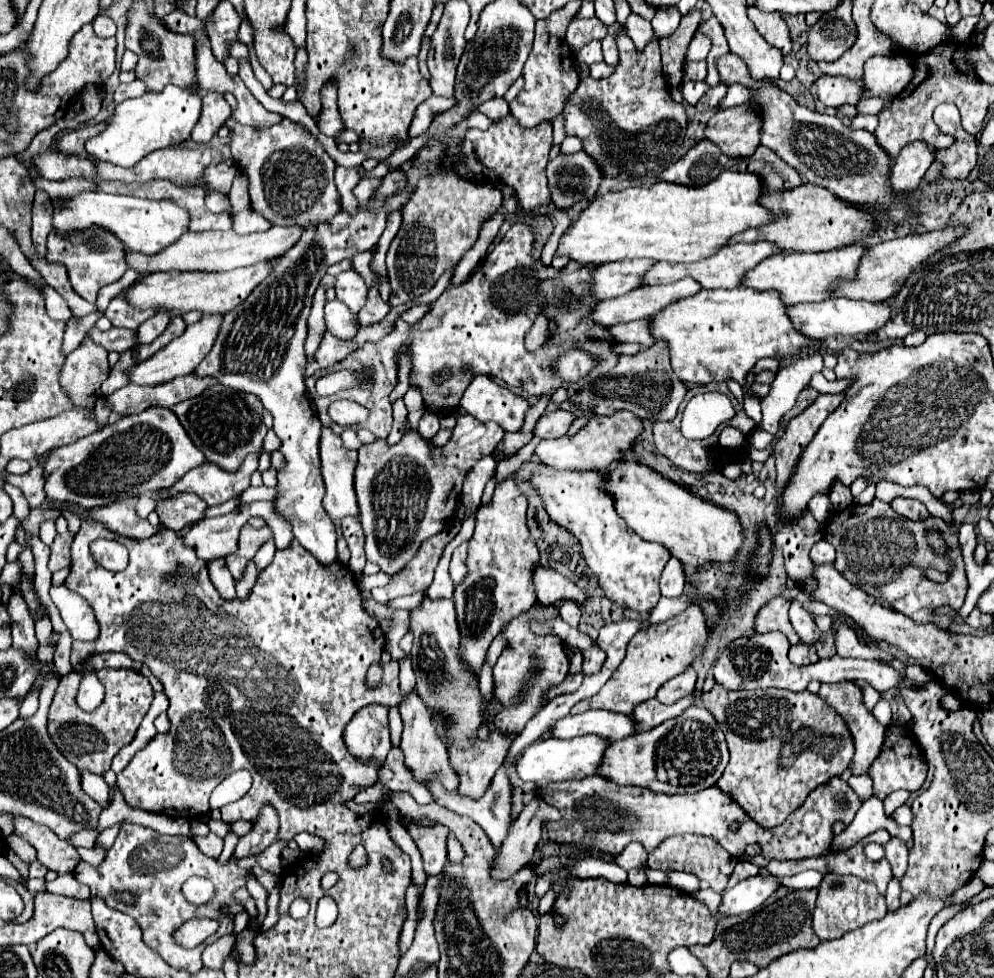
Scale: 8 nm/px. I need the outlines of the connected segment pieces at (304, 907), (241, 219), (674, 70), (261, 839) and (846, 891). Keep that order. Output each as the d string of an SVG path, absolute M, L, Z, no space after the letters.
M297 898L290 907L290 914L295 919L305 917L309 912L310 906L304 898Z
M245 208L237 214L233 214L233 230L239 234L249 234L249 232L265 232L271 228L271 222L267 222L267 218L263 218L263 214L259 214L253 208Z
M691 10L687 16L681 18L679 28L669 38L661 40L663 76L671 86L679 86L683 80L687 46L699 28L699 20L701 20L701 10Z
M265 806L261 810L261 816L259 816L259 822L255 822L251 834L239 838L237 842L237 848L233 852L233 858L235 860L241 860L241 858L247 858L247 856L255 856L259 852L263 852L269 844L275 842L275 830L279 828L279 820L277 820L277 814Z
M825 876L819 884L817 908L813 914L813 928L821 940L841 938L843 934L861 928L871 920L881 920L887 914L885 896L879 894L873 882L855 878L855 876Z

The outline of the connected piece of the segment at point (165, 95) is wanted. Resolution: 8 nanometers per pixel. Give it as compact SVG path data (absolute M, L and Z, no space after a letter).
M167 86L159 94L143 94L133 100L123 100L107 118L105 130L93 138L87 138L85 152L95 162L109 162L121 168L133 168L149 152L189 140L199 114L201 94L197 90L179 90L179 86Z

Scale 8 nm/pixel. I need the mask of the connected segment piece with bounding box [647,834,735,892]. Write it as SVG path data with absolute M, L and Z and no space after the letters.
M683 834L683 836L671 836L671 838L665 838L655 850L649 852L649 860L647 860L649 868L653 870L663 870L663 872L669 872L669 870L681 870L681 872L691 872L695 874L701 882L709 884L713 890L721 892L731 874L733 874L733 868L735 868L735 858L731 854L727 854L719 842L711 840L711 838L697 838L695 834Z

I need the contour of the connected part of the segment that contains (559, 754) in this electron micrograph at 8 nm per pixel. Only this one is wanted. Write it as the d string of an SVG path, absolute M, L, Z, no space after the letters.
M579 736L571 740L557 740L557 738L547 738L539 740L531 746L525 748L521 758L517 760L517 776L523 782L535 782L535 784L545 784L545 782L559 782L559 780L579 780L585 776L593 776L595 770L599 768L599 758L603 758L603 750L609 746L605 738L599 736Z

